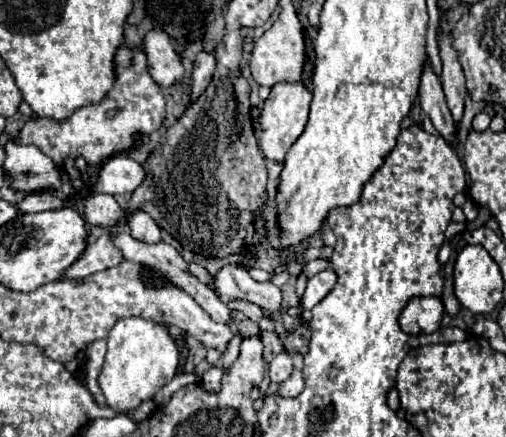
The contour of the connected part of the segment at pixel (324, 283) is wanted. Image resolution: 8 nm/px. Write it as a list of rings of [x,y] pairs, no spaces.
[[[323,270],[323,272],[315,274],[313,278],[309,278],[301,306],[311,310],[317,302],[321,302],[333,290],[335,282],[337,282],[337,274],[333,270]]]

